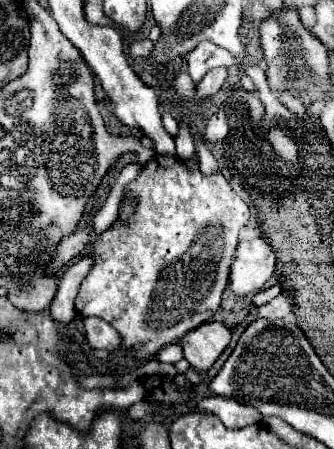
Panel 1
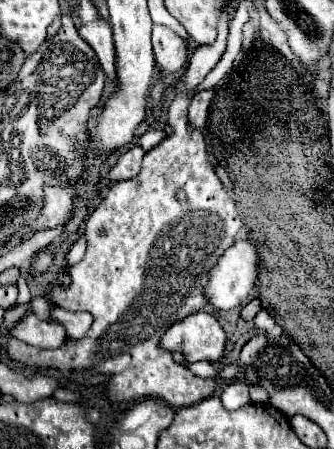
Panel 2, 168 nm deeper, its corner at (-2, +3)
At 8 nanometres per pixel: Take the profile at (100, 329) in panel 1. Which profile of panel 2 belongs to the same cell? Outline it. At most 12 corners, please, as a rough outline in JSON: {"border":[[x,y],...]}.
{"border":[[50,307],[50,321],[78,339],[92,325],[90,313],[74,313],[62,307]]}

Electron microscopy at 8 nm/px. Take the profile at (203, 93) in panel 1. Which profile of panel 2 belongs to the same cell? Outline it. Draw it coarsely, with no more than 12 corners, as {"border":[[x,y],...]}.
{"border":[[212,89],[200,91],[190,101],[188,125],[206,125]]}

